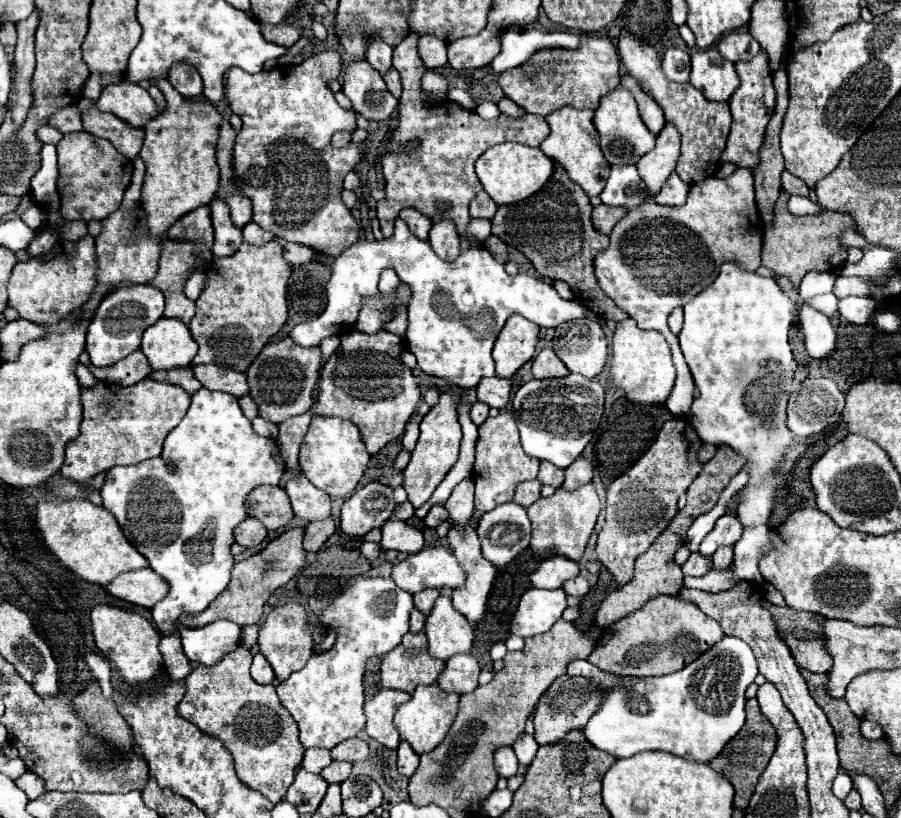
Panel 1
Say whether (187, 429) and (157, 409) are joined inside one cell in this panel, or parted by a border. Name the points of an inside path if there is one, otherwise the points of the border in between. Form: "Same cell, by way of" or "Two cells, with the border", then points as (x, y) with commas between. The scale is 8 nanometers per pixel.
Two cells, with the border (107, 471), (114, 466), (139, 464), (144, 460), (160, 456), (168, 434), (180, 424), (182, 418), (186, 415), (191, 404), (191, 395)

